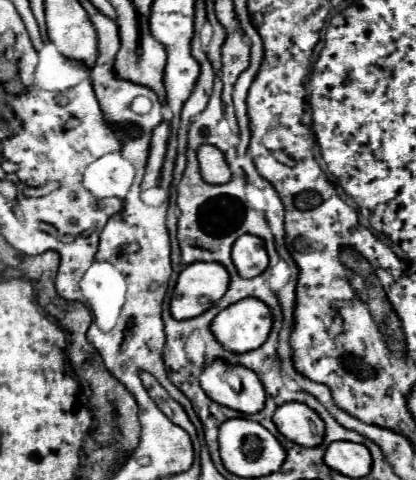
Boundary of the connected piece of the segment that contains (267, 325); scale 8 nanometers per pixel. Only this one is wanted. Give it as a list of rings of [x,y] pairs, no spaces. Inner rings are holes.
[[[246,298],[244,302],[236,302],[236,306],[222,310],[212,322],[212,332],[226,350],[244,354],[260,348],[268,340],[272,324],[272,310],[264,302]]]

